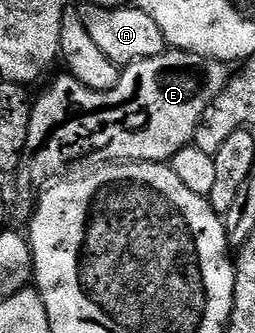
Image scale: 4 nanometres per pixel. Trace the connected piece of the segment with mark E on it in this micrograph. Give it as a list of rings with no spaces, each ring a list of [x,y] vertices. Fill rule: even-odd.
[[[167,48],[166,52],[143,61],[131,61],[121,70],[116,87],[108,91],[94,91],[84,87],[75,77],[58,77],[34,101],[32,119],[28,123],[26,156],[22,158],[21,177],[18,189],[30,193],[37,185],[53,182],[54,167],[66,169],[86,153],[86,144],[94,133],[94,149],[102,159],[119,161],[157,161],[170,163],[180,150],[194,139],[196,127],[202,121],[204,111],[224,91],[232,76],[227,62],[217,61],[192,51]]]

